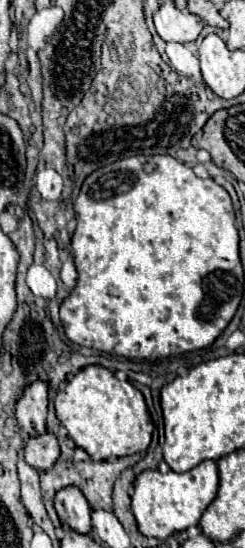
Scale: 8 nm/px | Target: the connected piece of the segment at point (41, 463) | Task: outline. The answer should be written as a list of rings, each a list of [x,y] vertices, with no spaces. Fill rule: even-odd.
[[[46,430],[44,436],[28,436],[24,442],[24,458],[36,470],[50,468],[60,456],[60,448],[56,436]]]

